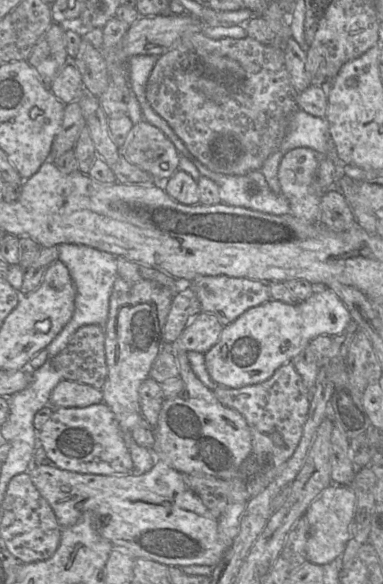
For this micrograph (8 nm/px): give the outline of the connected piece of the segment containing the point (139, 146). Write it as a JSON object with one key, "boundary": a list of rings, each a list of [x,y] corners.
{"boundary":[[[146,121],[134,124],[121,156],[148,172],[155,180],[168,180],[179,170],[180,155],[172,142]]]}

